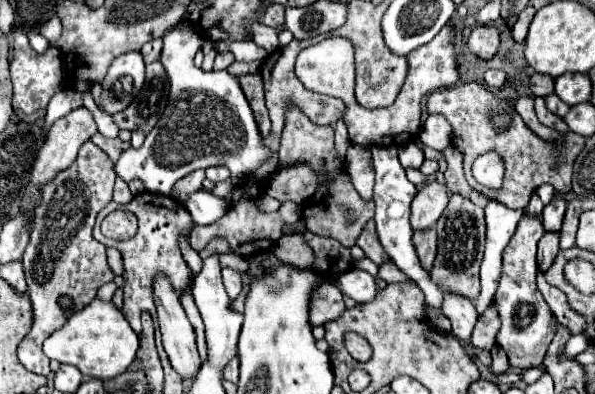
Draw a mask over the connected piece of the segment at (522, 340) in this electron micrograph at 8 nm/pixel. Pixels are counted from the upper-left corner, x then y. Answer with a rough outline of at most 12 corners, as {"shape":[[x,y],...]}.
{"shape":[[540,219],[504,249],[496,343],[516,369],[540,367],[554,319],[536,287]]}

